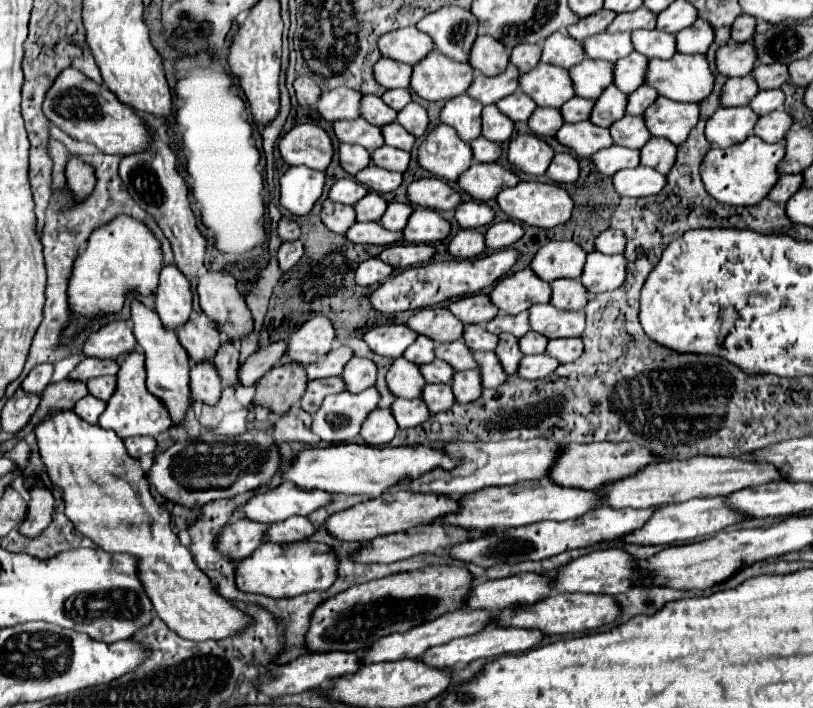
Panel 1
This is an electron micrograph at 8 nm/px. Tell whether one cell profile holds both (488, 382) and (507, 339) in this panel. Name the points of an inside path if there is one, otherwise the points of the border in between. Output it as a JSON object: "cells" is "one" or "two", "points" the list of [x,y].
{"cells":"two","points":[[495,351],[508,377]]}

